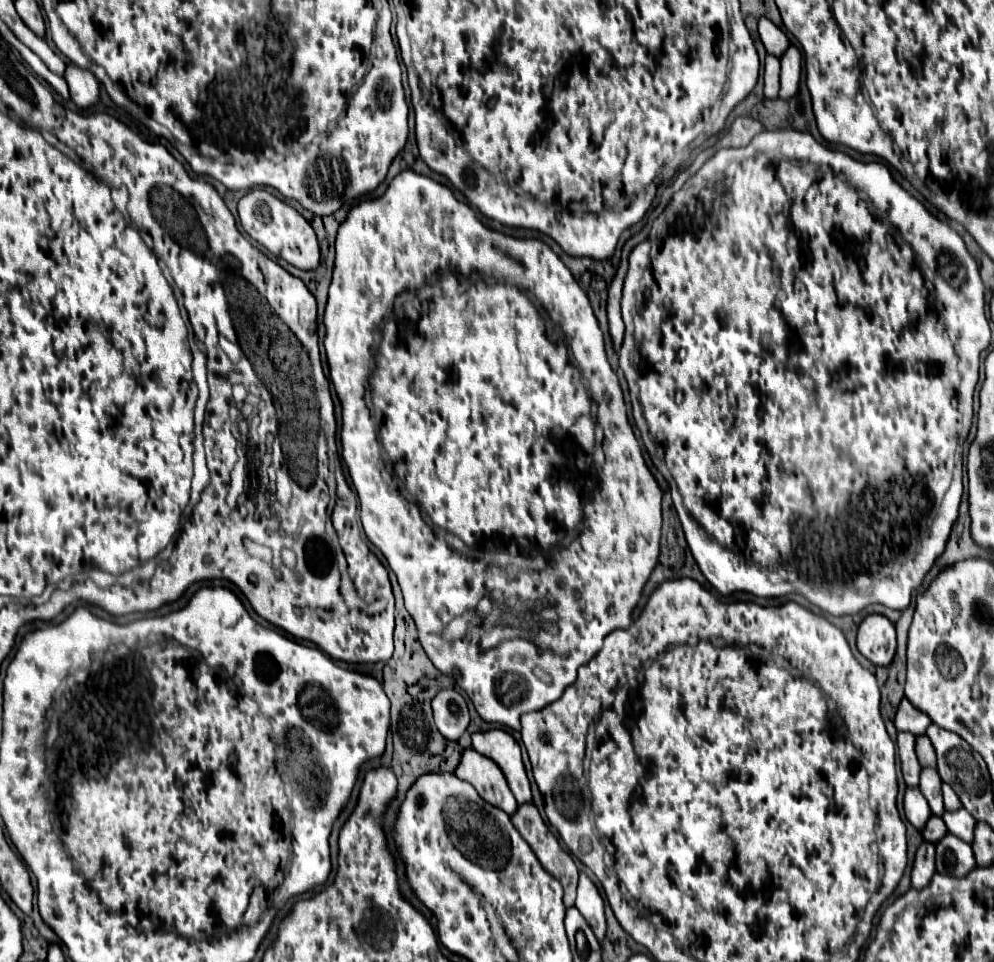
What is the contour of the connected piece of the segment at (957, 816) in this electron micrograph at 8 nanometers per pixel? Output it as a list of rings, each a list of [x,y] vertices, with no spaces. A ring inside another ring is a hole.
[[[965,808],[955,810],[955,812],[945,812],[941,818],[951,834],[955,834],[957,838],[961,838],[965,842],[973,842],[975,820],[973,820],[973,816],[969,816],[969,812]]]

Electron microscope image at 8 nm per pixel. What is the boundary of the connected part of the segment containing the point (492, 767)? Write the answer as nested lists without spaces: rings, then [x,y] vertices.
[[[465,748],[459,766],[455,768],[455,776],[469,782],[485,802],[501,808],[509,816],[517,810],[515,796],[511,794],[501,768],[491,758]]]

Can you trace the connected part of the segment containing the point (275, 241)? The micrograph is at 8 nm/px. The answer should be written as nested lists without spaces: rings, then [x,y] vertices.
[[[251,190],[239,200],[239,220],[243,230],[253,240],[267,240],[267,250],[277,258],[283,258],[299,270],[315,270],[319,266],[319,244],[311,224],[291,206],[275,198],[265,190]]]

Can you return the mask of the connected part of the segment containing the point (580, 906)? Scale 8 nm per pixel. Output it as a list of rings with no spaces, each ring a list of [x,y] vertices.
[[[579,872],[579,884],[577,884],[577,900],[575,900],[577,910],[581,916],[587,920],[591,926],[593,934],[601,942],[605,938],[605,914],[603,914],[603,898],[597,890],[597,886],[589,880],[585,872]]]

